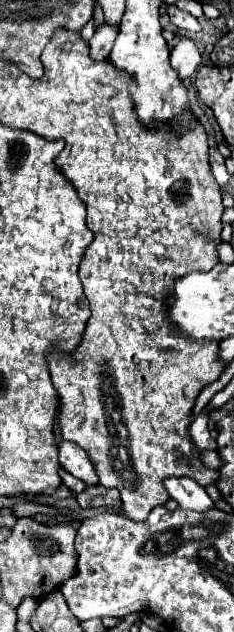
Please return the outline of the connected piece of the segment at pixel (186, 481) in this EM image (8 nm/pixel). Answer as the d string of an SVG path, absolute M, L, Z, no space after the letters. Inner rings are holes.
M165 478L165 488L183 510L205 512L213 508L213 500L207 496L205 488L191 478Z

